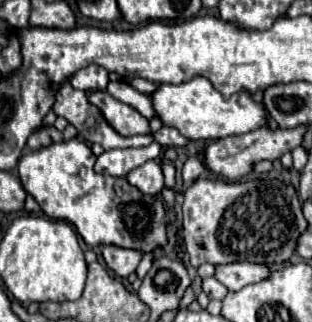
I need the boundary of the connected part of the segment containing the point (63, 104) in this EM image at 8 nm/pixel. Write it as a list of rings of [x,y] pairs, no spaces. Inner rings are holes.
[[[69,83],[59,87],[59,95],[55,99],[53,111],[59,117],[65,117],[77,129],[79,139],[83,137],[87,143],[99,143],[103,145],[103,149],[147,147],[153,141],[151,135],[133,135],[133,137],[119,135],[107,123],[103,113],[89,103],[85,91],[73,89]]]

